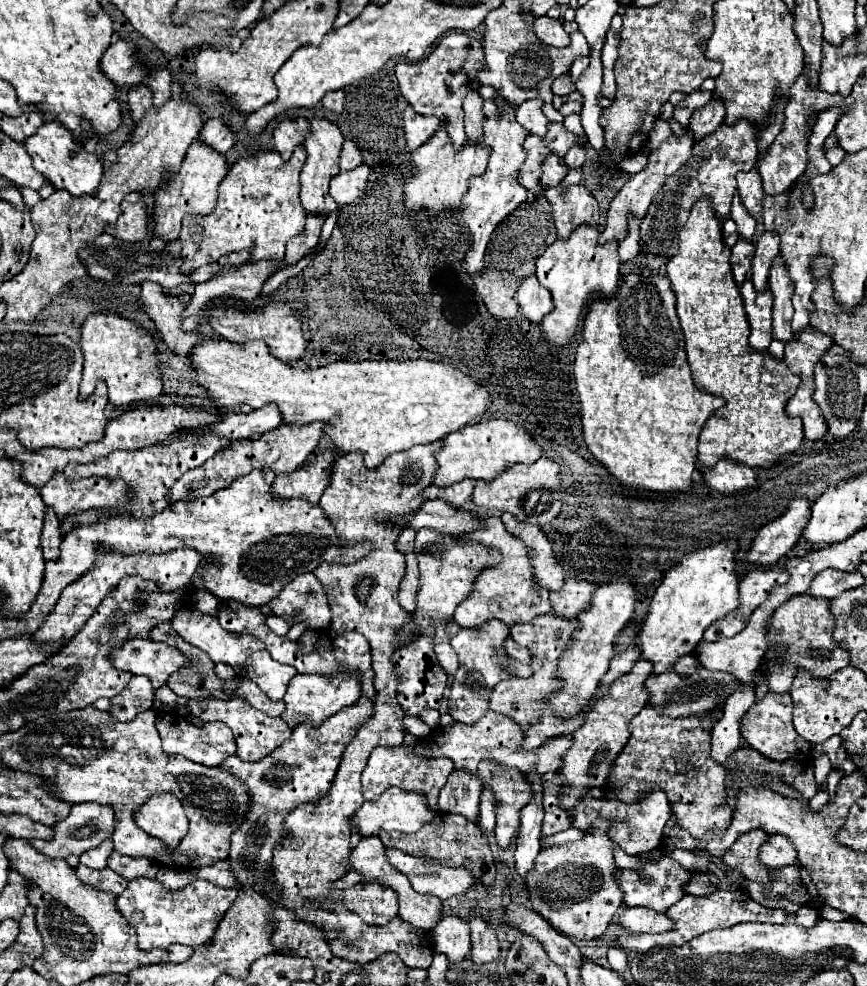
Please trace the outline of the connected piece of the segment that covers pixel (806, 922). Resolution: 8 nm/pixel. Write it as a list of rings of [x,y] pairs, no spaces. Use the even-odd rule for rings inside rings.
[[[810,905],[802,907],[802,909],[796,911],[794,917],[792,917],[792,921],[798,923],[798,925],[802,925],[802,927],[812,927],[812,925],[816,923],[816,919],[818,919],[818,911],[816,911],[814,907],[810,907]]]

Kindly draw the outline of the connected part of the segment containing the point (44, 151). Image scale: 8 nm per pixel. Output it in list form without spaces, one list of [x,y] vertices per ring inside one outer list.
[[[46,121],[44,127],[40,127],[24,145],[34,161],[34,169],[40,171],[42,175],[46,175],[46,179],[56,187],[56,189],[66,189],[70,195],[78,197],[82,193],[88,195],[96,195],[98,185],[104,177],[104,163],[92,155],[86,153],[82,143],[78,143],[74,139],[74,135],[62,127],[56,121]]]

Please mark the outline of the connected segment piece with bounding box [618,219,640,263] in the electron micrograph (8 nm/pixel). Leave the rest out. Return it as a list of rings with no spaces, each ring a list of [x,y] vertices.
[[[630,219],[630,233],[618,245],[618,255],[620,255],[622,263],[628,263],[630,259],[634,259],[638,255],[638,225],[640,225],[640,221]]]

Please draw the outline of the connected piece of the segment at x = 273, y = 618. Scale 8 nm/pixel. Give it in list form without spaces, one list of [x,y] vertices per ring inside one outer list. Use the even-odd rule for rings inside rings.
[[[266,615],[266,625],[270,627],[270,631],[274,631],[276,635],[286,635],[290,629],[290,623],[286,623],[284,619],[280,619],[278,615]]]

